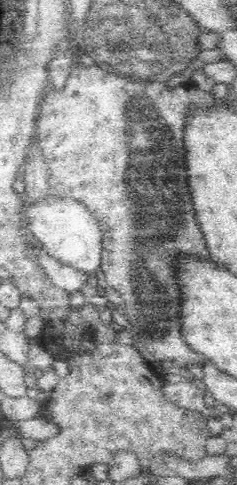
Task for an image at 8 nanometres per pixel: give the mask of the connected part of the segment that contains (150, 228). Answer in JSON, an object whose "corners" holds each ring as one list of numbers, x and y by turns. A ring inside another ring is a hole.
{"corners":[[77,61,71,66,63,89,55,89,45,95,41,112,36,119,39,144,49,163,48,186,51,193,67,193,71,197,79,197,77,200,91,209,102,231,100,268,106,275,108,285,124,299,130,323,142,341,159,352,156,359,174,361,177,368,191,363,200,364,203,357,193,352,188,343,181,339,176,313,181,300,179,293,171,289,171,277,167,279,167,257,171,257,175,249,181,249,181,254,193,253,195,256,210,259,205,249,203,233,199,233,195,211,191,209,191,195,187,193,186,165,183,163,185,155,179,133,183,133,187,110,193,106,206,108,214,101,215,98,207,91,201,91,197,87,169,87,169,83,159,83,151,79,143,81,134,66,121,77,115,69,106,69,97,64,87,66],[131,141,149,141,153,145,131,145]]}

